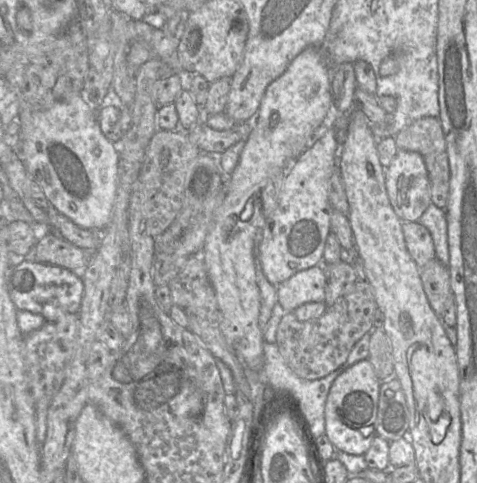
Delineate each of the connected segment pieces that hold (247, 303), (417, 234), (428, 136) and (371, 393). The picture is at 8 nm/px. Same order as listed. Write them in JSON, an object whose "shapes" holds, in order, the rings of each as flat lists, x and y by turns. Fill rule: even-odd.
{"shapes":[[[308,47,292,60,281,76,267,86,239,161,225,179,225,196,213,213,201,252,217,298,220,331,244,367,253,371,261,370,264,364,264,338,258,322,261,296,254,259,255,235,265,224,260,198,256,198,252,220,242,221,240,214,246,202,260,194,268,182,271,168,289,168,308,149,307,141,333,104,330,68,321,47]],[[418,221,402,222,402,231,407,250,418,268,436,259,434,243,426,227]],[[422,117,394,137,398,150,422,155,430,180,431,202,441,209,448,203,450,168,446,142,438,117]],[[368,359,361,360,341,373,332,383,325,406,325,434,337,451,352,455,364,455,377,435,374,423,377,417,381,381]]]}

